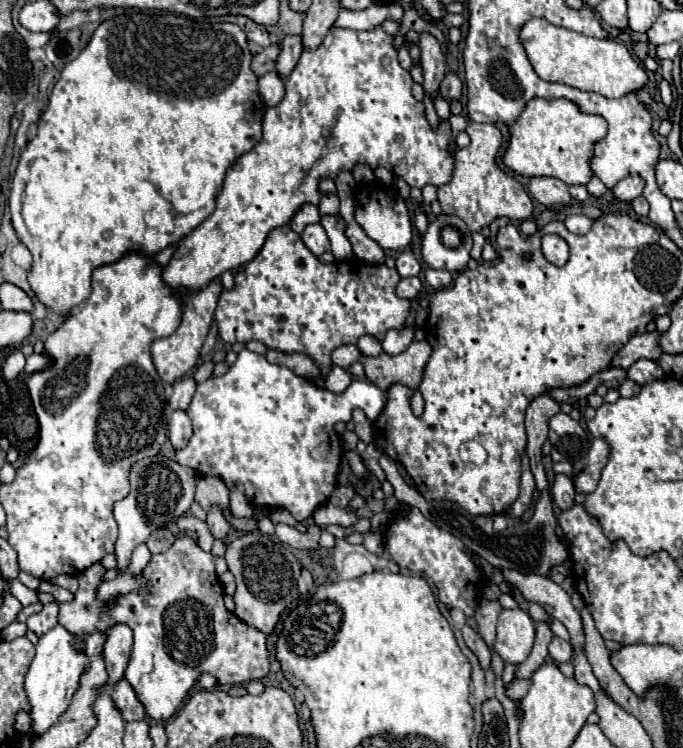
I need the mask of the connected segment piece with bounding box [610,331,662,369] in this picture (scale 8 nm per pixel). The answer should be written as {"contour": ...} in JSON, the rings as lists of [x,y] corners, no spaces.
{"contour":[[[642,333],[632,337],[610,361],[610,367],[620,367],[620,369],[628,369],[632,363],[636,363],[638,359],[652,359],[658,361],[662,355],[662,349],[658,345],[658,337],[660,333]]]}

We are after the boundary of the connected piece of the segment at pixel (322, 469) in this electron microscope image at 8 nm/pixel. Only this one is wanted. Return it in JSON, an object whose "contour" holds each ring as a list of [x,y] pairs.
{"contour":[[[248,349],[238,353],[236,363],[222,377],[210,377],[196,385],[196,393],[188,407],[188,417],[194,427],[188,447],[176,451],[176,461],[192,467],[200,475],[214,475],[224,479],[228,487],[242,483],[246,497],[254,507],[284,507],[296,521],[304,521],[314,513],[316,507],[328,501],[336,489],[336,477],[340,467],[340,437],[334,431],[336,421],[350,421],[352,409],[360,407],[370,421],[374,421],[386,403],[386,393],[370,381],[354,379],[352,385],[342,393],[330,393],[318,389],[306,379],[294,375],[290,369],[272,365],[264,355]]]}

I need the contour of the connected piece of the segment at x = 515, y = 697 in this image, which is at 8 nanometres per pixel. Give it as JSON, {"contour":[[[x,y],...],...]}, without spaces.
{"contour":[[[514,677],[512,683],[506,687],[506,695],[516,703],[516,717],[522,719],[522,711],[520,711],[520,699],[528,693],[530,689],[530,679],[518,679]]]}

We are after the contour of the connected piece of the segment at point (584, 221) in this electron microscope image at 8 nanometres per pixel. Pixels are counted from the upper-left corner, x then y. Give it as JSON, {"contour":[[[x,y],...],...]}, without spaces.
{"contour":[[[570,215],[564,219],[564,225],[572,233],[588,233],[588,229],[592,227],[592,219],[588,219],[584,215]]]}

